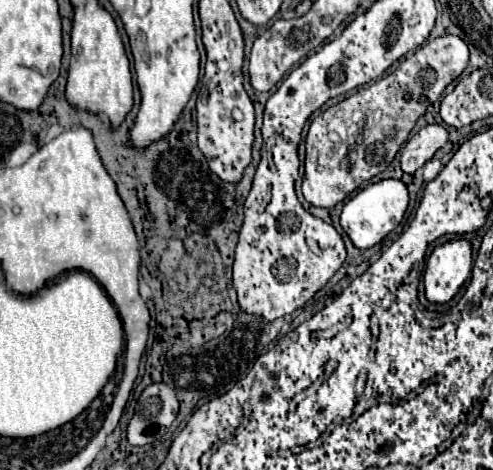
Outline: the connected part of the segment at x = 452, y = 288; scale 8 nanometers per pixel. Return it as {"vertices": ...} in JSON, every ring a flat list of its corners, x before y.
{"vertices":[[459,239,435,247,427,259,423,275,427,301,435,305,449,303,471,275,471,265,473,259,469,241]]}

